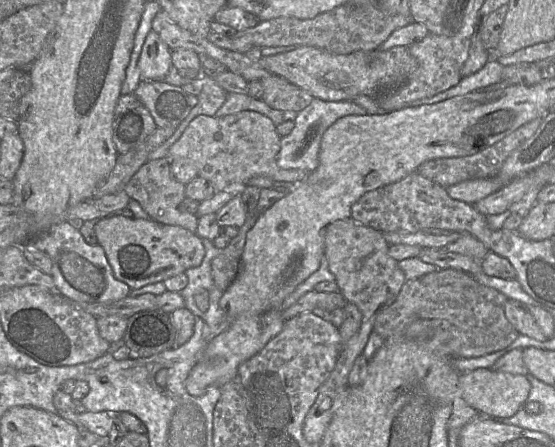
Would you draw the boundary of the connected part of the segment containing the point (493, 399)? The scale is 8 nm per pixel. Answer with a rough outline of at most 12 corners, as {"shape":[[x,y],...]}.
{"shape":[[478,368],[461,373],[464,400],[506,419],[524,408],[527,375]]}

